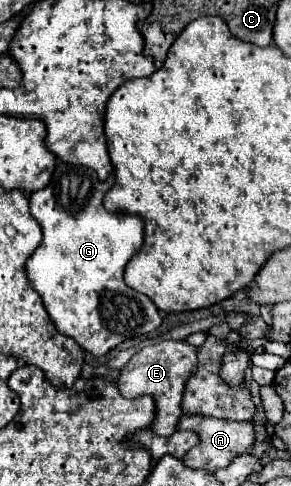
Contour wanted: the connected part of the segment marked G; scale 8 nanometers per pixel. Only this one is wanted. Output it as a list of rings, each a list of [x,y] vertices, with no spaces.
[[[57,162],[51,182],[31,194],[29,210],[31,216],[43,230],[43,242],[33,252],[33,256],[25,262],[25,274],[33,290],[43,300],[45,310],[49,312],[57,330],[65,336],[71,336],[83,350],[103,356],[117,344],[131,338],[131,332],[145,332],[145,316],[159,316],[155,304],[131,290],[123,282],[125,264],[139,252],[143,244],[143,218],[135,214],[113,214],[105,210],[103,196],[113,186],[115,178],[111,176],[105,182],[99,182],[97,172],[87,166],[71,166],[65,162]]]

